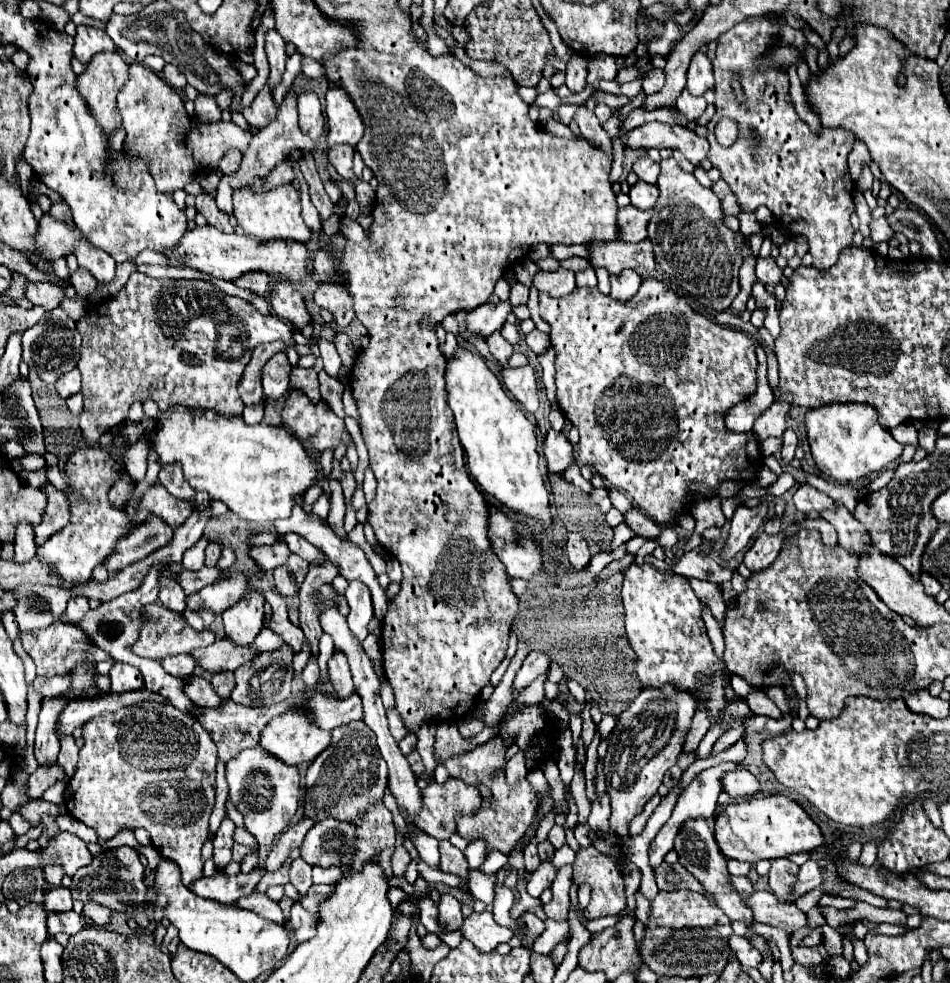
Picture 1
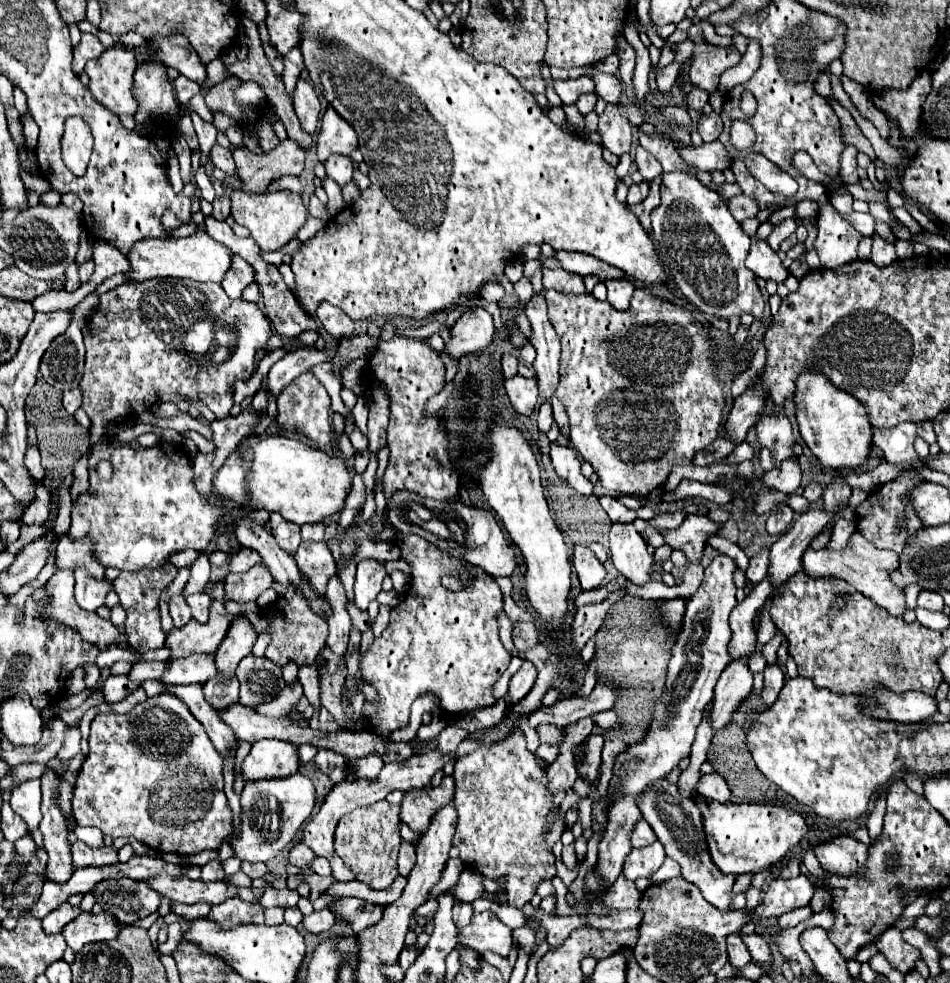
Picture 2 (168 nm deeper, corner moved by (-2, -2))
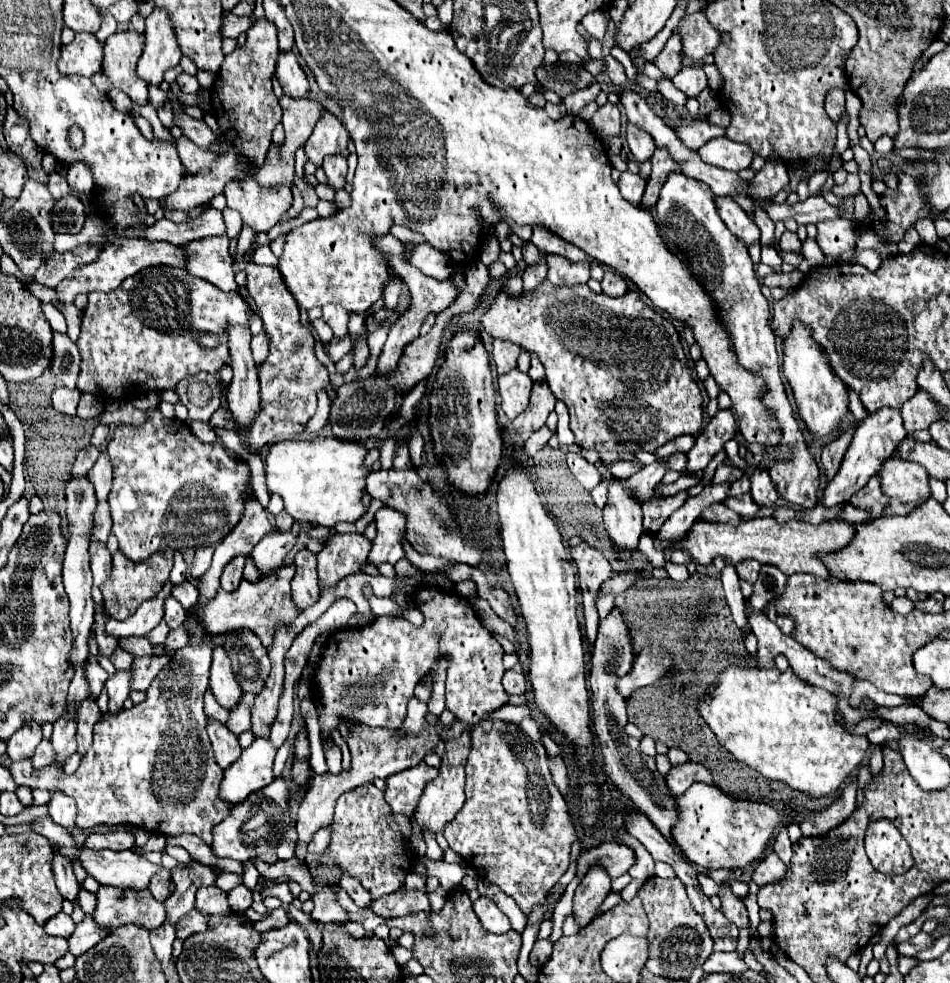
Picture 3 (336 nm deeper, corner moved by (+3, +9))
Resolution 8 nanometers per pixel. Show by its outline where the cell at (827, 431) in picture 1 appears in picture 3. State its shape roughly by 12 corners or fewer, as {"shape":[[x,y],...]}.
{"shape":[[803,325],[783,341],[783,375],[807,431],[827,437],[849,389]]}

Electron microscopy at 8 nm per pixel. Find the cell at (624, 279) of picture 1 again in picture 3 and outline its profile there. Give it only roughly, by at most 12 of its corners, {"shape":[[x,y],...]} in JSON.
{"shape":[[605,271],[601,287],[609,297],[627,291],[625,277]]}

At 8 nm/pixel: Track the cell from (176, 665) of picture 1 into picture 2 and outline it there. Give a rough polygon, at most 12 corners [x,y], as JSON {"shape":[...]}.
{"shape":[[136,662],[128,674],[130,682],[142,686],[160,680],[164,662]]}

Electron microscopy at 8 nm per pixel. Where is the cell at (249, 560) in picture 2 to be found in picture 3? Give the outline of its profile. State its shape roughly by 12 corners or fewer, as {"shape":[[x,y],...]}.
{"shape":[[247,555],[227,563],[221,575],[221,587],[235,591],[243,579]]}

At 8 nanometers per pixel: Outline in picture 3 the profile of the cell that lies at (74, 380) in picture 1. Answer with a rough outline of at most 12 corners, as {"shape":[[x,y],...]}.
{"shape":[[59,387],[53,391],[53,407],[75,415],[81,393]]}

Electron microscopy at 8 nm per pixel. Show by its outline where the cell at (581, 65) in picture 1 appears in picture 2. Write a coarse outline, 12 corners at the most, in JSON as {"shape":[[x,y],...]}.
{"shape":[[590,78],[552,82],[562,104],[574,104],[580,94],[594,92]]}

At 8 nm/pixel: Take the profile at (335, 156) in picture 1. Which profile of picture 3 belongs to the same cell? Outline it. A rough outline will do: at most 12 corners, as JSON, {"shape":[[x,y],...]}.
{"shape":[[331,155],[323,171],[333,189],[341,189],[347,177],[347,159]]}

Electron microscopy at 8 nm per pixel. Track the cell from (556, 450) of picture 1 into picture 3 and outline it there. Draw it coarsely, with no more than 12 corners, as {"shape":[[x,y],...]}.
{"shape":[[567,453],[569,471],[587,491],[601,481],[591,463]]}

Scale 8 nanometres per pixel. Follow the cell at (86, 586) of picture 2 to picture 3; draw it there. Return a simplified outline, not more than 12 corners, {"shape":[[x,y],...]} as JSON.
{"shape":[[91,543],[93,585],[111,575],[111,553],[105,543]]}

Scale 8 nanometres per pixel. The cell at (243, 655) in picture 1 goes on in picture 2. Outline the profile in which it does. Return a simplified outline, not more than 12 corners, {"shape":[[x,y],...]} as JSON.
{"shape":[[214,656],[168,658],[162,684],[204,684],[218,676]]}

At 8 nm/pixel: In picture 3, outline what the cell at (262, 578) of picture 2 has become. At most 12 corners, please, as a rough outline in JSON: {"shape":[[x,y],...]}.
{"shape":[[275,531],[253,547],[251,559],[267,575],[283,565],[295,537]]}

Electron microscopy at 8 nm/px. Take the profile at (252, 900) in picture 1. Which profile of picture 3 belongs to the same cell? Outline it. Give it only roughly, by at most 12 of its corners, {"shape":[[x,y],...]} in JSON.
{"shape":[[191,909],[177,925],[183,941],[209,929],[209,915]]}

